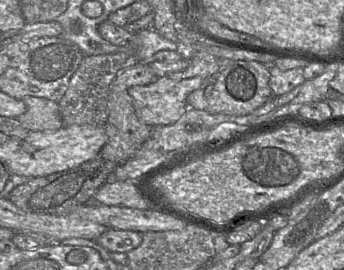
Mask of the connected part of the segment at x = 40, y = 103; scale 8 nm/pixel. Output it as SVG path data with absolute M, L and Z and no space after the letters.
M34 96L22 100L27 110L17 119L30 132L56 131L64 126L57 102Z

